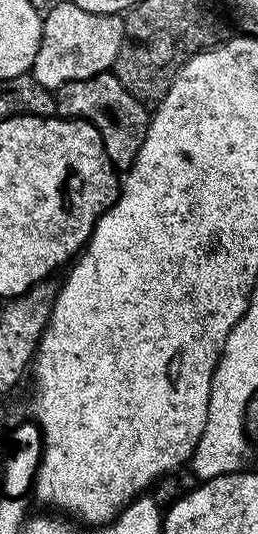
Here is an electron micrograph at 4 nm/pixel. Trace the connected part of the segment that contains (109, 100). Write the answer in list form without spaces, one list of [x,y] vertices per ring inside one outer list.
[[[113,72],[64,84],[54,95],[54,109],[59,118],[80,118],[93,124],[100,132],[106,154],[118,172],[129,170],[136,160],[151,120],[144,103],[136,100],[136,96],[132,96],[132,92],[120,84]]]

